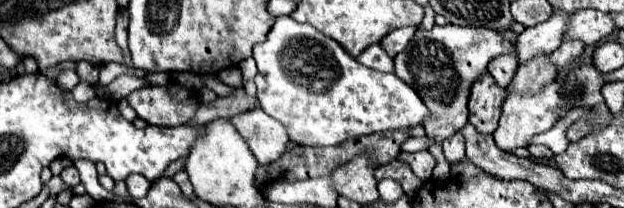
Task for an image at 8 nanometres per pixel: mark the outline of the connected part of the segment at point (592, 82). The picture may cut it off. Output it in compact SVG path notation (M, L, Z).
M580 65L570 69L562 79L556 79L554 83L546 85L542 93L538 95L514 95L510 93L502 107L502 117L498 123L498 129L492 133L496 147L502 151L514 151L516 147L528 147L532 137L538 133L544 133L552 129L556 123L556 109L558 107L594 107L600 101L604 101L600 89L602 89L602 73L594 65Z

